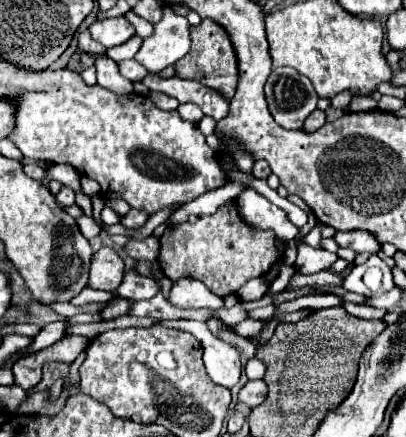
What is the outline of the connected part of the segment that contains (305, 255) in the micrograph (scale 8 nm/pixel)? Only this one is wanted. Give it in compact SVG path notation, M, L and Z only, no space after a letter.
M298 244L298 258L296 258L296 270L302 274L316 274L328 266L334 264L338 256L334 252L328 252L324 248L312 248L308 244Z

